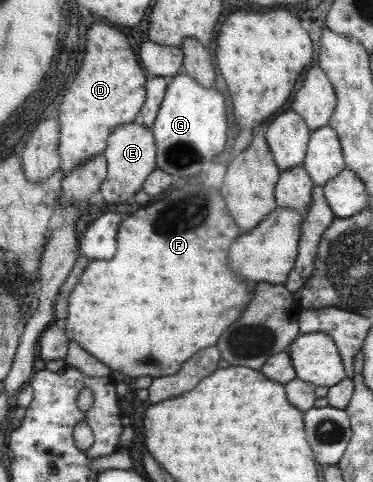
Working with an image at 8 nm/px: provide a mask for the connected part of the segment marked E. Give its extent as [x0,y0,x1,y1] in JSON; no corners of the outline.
[101,121,156,203]

